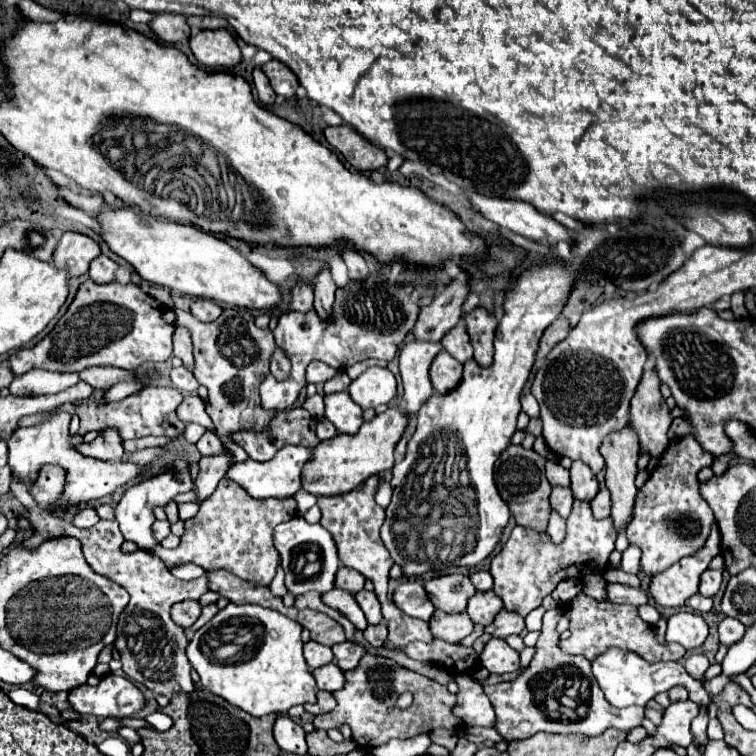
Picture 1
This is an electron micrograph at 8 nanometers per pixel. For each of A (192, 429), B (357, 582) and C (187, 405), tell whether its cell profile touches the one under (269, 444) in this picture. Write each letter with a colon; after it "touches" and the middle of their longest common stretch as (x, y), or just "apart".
A: apart
B: apart
C: apart

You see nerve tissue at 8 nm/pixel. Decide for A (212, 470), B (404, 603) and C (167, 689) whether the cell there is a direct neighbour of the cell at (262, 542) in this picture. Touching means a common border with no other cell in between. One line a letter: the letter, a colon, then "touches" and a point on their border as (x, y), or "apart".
A: touches (213, 491)
B: apart
C: touches (159, 558)

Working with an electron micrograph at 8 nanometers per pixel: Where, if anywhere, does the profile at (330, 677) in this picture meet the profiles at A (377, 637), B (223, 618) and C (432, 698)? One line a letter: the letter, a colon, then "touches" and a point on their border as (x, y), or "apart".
A: apart
B: touches (314, 679)
C: touches (343, 685)

